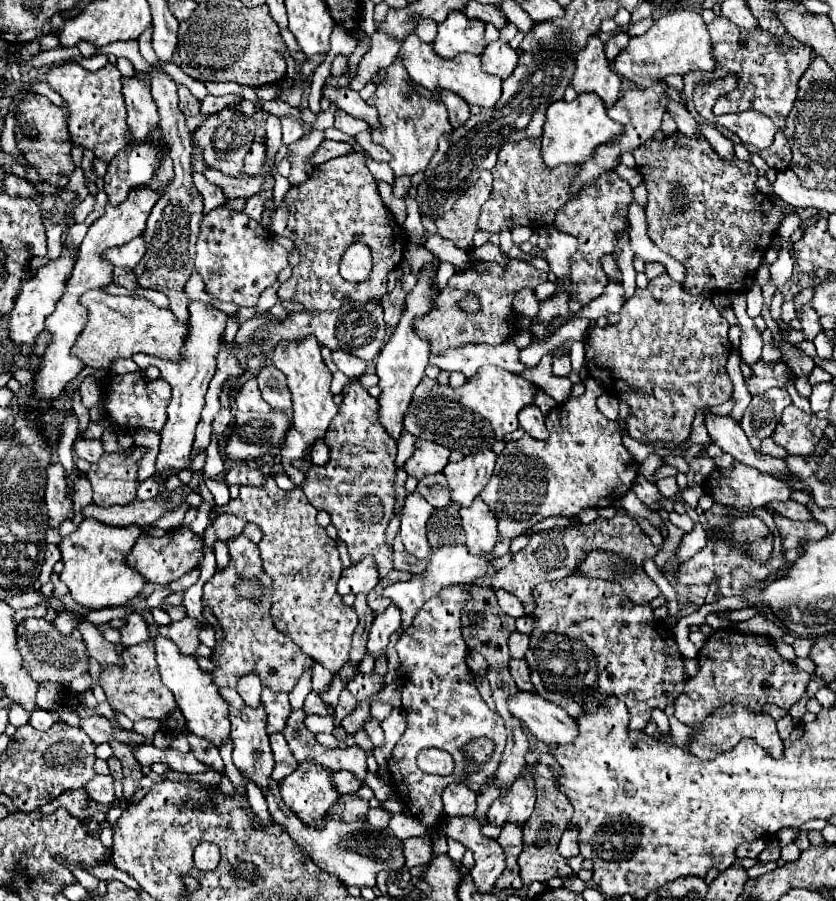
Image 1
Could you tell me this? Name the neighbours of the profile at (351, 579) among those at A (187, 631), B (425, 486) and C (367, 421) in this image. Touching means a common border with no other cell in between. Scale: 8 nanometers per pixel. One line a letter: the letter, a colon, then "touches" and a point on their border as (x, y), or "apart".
A: apart
B: apart
C: touches (374, 562)

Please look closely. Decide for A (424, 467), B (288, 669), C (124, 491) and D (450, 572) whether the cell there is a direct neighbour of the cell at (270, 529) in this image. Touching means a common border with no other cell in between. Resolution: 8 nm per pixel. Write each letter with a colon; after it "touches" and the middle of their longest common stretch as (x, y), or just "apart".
A: apart
B: touches (271, 608)
C: apart
D: apart

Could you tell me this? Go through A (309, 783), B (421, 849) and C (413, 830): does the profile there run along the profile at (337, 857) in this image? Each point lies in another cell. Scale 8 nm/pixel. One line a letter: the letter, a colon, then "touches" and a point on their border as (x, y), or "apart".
A: touches (298, 817)
B: touches (403, 853)
C: touches (394, 833)

